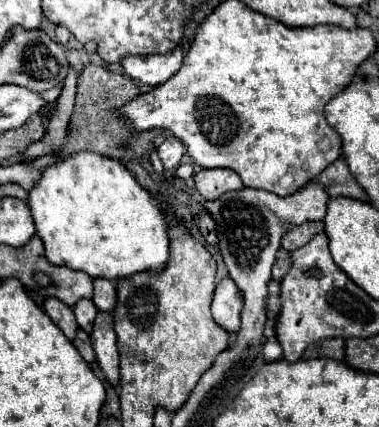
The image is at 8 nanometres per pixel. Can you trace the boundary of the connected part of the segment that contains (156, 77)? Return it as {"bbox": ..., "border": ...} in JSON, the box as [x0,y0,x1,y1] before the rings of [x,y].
{"bbox":[122,47,182,85],"border":[[[176,47],[164,55],[146,55],[146,57],[124,57],[122,61],[124,71],[146,85],[162,85],[166,83],[182,65],[182,49]]]}

